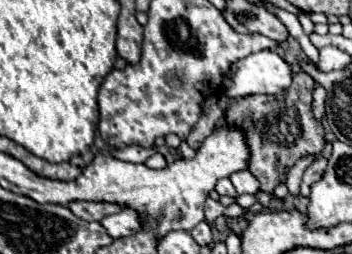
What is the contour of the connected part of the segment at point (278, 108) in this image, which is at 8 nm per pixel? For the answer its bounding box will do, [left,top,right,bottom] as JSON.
[226,72,324,190]

